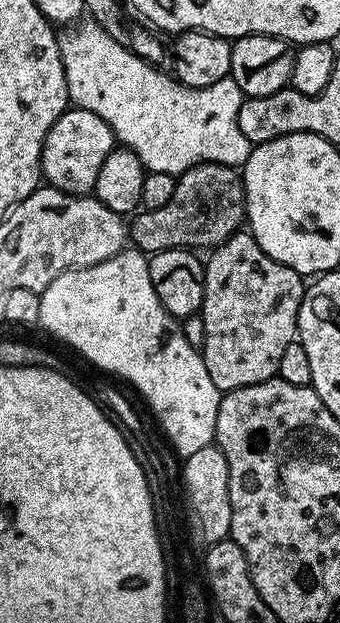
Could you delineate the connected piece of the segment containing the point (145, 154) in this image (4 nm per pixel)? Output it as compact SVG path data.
M91 22L65 27L58 39L69 101L77 108L90 110L90 114L98 114L98 118L112 128L117 141L136 153L148 172L178 178L195 164L224 164L227 168L239 169L250 158L254 146L238 127L238 110L246 98L244 92L238 90L238 82L229 78L205 88L188 88L175 75L138 58L138 54L130 54L130 50L114 42L102 26Z

